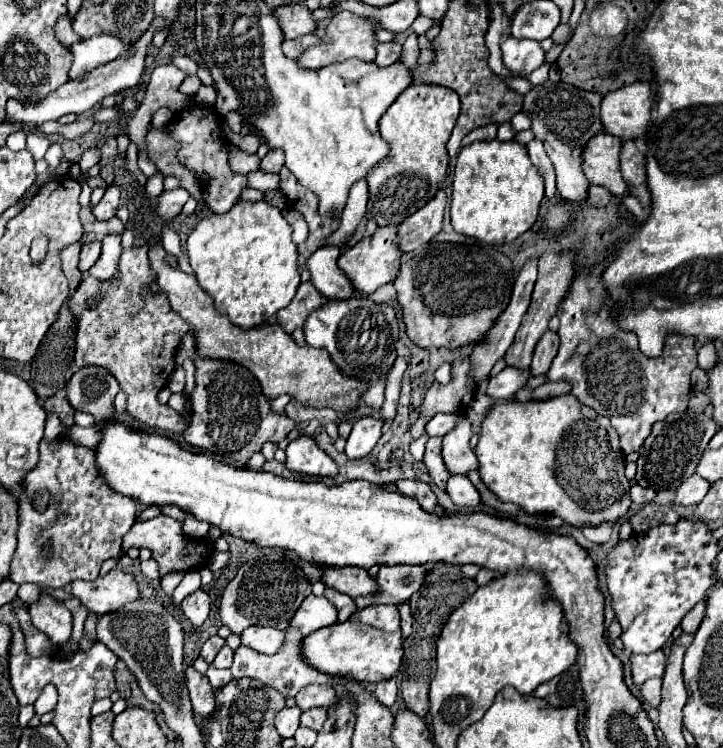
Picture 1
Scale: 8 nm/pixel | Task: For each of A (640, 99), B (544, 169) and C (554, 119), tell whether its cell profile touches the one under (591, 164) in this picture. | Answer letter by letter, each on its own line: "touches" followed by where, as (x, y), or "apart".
A: touches (612, 135)
B: apart
C: touches (580, 154)

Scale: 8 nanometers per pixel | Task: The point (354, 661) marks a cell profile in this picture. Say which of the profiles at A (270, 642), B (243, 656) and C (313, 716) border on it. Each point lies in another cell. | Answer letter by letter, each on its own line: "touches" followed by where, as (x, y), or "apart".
A: apart
B: touches (314, 667)
C: apart

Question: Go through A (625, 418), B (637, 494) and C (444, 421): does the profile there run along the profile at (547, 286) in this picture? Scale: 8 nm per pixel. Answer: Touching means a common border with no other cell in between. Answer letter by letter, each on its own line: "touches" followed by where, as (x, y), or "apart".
A: touches (559, 303)
B: apart
C: apart

